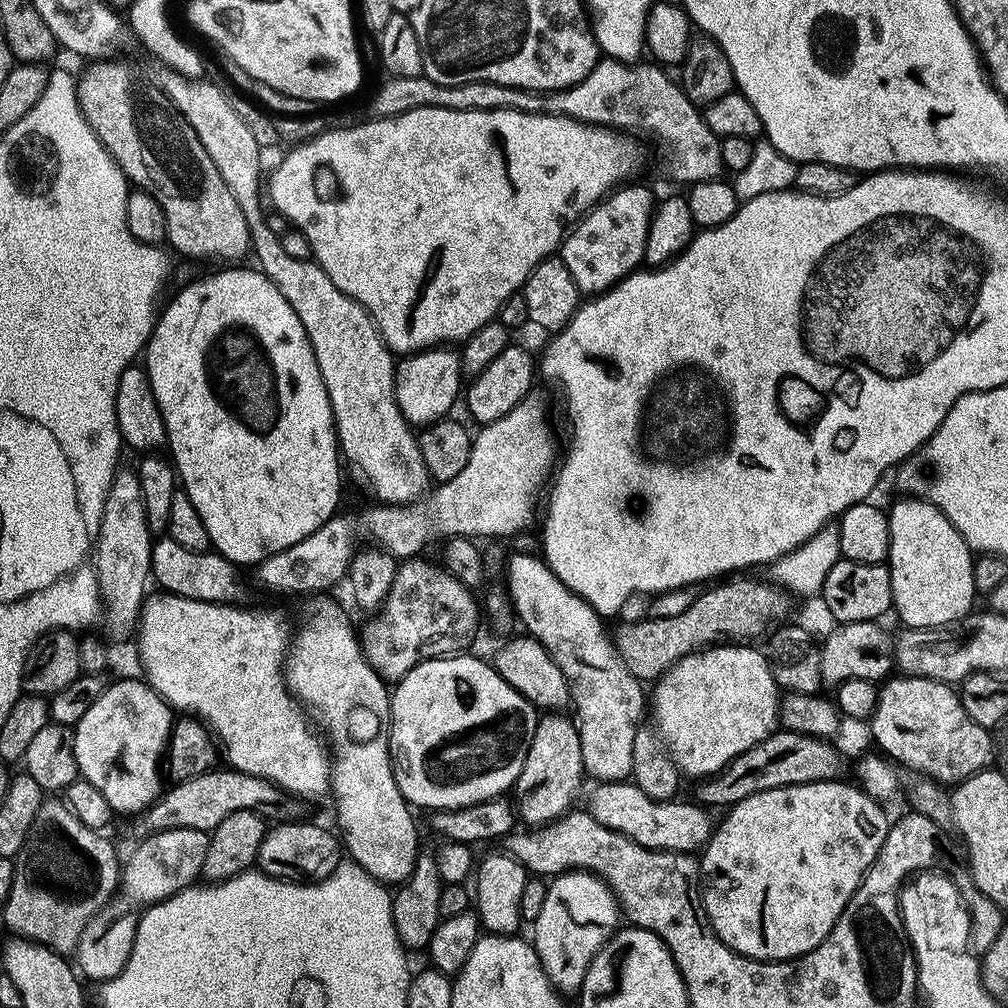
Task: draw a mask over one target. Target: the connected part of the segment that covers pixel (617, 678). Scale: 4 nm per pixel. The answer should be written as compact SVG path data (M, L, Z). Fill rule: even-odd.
M518 552L511 556L508 566L506 568L506 580L508 582L508 588L506 588L506 592L511 604L511 607L516 608L516 612L524 624L525 628L523 628L529 635L535 637L535 639L539 642L539 644L547 650L547 653L550 654L552 658L554 658L555 665L558 666L559 670L561 670L563 676L566 678L568 682L568 690L570 693L571 703L576 704L576 716L575 719L578 721L578 727L580 730L580 741L582 742L582 762L584 763L585 773L589 777L593 776L593 781L596 782L613 782L612 780L616 780L615 782L624 782L629 779L632 775L632 759L634 758L634 734L636 733L636 729L638 725L641 723L640 715L645 715L646 712L646 688L641 681L636 679L636 676L630 675L629 668L626 666L624 662L619 658L619 653L615 648L615 643L611 638L611 635L606 634L605 630L602 628L603 619L600 614L596 612L584 599L582 599L576 593L573 593L569 590L568 587L565 586L562 581L557 578L555 574L553 574L550 567L548 567L547 563L541 557L534 557L530 554L524 554L522 552Z

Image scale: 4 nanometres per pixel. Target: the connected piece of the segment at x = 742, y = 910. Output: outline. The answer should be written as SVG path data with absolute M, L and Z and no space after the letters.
M840 780L814 781L810 784L792 784L784 788L768 789L753 796L742 798L737 804L727 809L728 817L719 821L718 827L713 831L712 839L708 841L702 852L702 899L708 920L718 934L718 938L727 948L737 952L739 956L749 956L752 960L786 960L793 961L797 956L805 956L810 950L820 946L820 943L832 932L836 919L856 893L876 856L880 853L882 842L886 838L890 827L890 819L879 808L877 801L869 796L863 787L855 788Z

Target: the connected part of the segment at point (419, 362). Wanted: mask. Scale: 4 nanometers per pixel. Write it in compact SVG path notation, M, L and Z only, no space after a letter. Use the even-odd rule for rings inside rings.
M437 346L435 348L425 348L424 351L422 352L414 352L408 355L405 355L403 357L404 361L399 361L399 363L396 364L396 401L398 402L398 406L402 410L402 414L406 419L408 419L408 423L413 425L413 426L427 426L429 424L433 424L434 421L436 420L442 420L445 419L449 415L448 412L451 410L452 407L455 406L456 404L456 399L459 398L461 399L462 396L462 384L460 388L460 380L462 381L462 373L460 370L460 357L457 355L457 353L454 351L453 353L451 352L450 349L451 347L448 346Z

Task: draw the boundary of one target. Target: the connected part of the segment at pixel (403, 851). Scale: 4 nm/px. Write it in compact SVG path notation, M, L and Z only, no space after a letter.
M321 592L307 595L303 599L305 601L302 606L311 619L301 630L297 644L295 641L285 659L285 683L293 697L328 727L327 739L330 741L332 755L330 792L333 797L336 795L336 816L344 831L342 844L347 855L348 852L352 855L349 856L351 863L357 864L367 876L379 880L385 886L400 886L416 869L418 851L416 852L416 824L408 813L408 801L399 792L389 752L389 721L392 718L390 688L369 666L349 616L330 596L332 595L329 593Z

